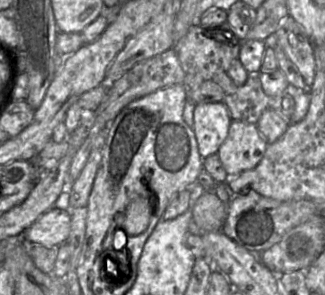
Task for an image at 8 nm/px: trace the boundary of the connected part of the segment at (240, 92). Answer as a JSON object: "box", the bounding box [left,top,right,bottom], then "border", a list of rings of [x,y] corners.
{"box":[212,72,294,124],"border":[[[226,72],[217,73],[212,81],[224,92],[223,103],[232,120],[257,124],[266,109],[272,109],[284,117],[286,121],[294,112],[294,98],[287,91],[277,96],[268,96],[262,89],[258,75],[249,75],[246,82],[237,86]]]}

